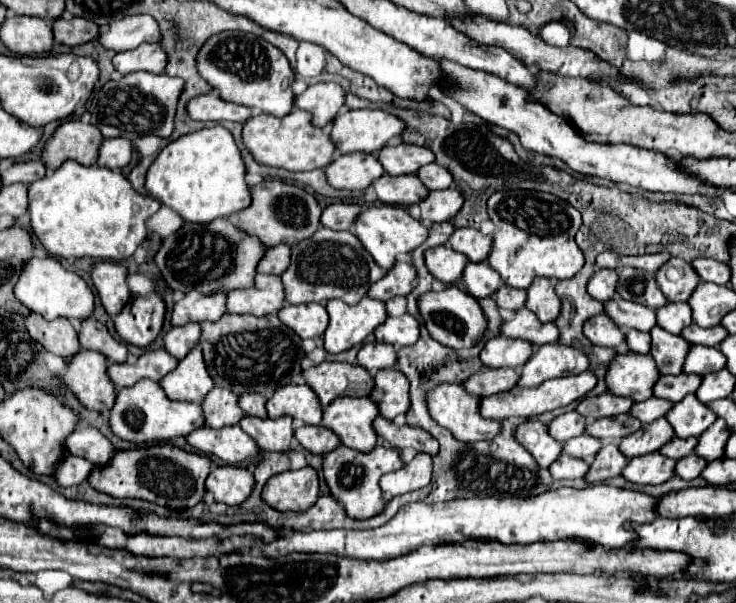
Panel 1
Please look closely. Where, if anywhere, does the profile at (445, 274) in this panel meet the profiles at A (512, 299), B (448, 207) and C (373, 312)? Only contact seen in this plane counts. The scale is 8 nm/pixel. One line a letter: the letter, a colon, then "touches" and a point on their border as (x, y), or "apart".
A: apart
B: apart
C: apart

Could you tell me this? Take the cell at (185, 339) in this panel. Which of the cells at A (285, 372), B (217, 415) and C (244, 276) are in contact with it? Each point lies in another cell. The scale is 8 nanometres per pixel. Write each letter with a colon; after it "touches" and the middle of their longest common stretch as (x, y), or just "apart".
A: touches (201, 334)
B: apart
C: apart

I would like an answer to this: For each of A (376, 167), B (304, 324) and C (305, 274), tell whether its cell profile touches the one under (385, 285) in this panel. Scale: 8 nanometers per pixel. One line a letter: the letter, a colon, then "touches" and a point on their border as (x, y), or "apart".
A: apart
B: apart
C: touches (376, 282)

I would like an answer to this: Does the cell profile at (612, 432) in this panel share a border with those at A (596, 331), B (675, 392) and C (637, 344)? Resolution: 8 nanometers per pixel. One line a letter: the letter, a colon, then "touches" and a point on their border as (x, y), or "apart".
A: apart
B: apart
C: apart

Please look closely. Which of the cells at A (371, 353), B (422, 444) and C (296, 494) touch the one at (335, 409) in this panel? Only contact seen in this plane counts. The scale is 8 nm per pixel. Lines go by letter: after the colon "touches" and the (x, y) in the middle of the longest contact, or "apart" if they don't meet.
A: apart
B: touches (375, 429)
C: apart

